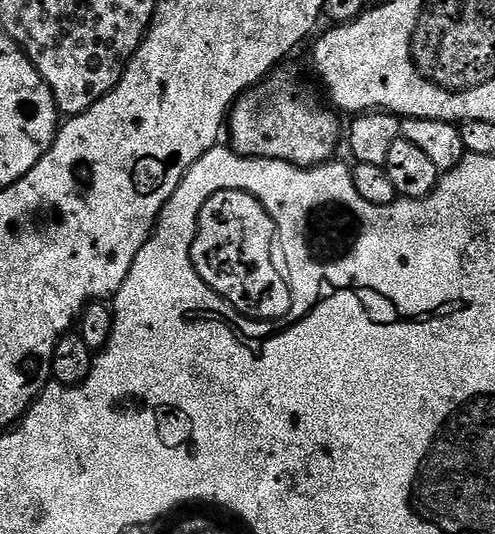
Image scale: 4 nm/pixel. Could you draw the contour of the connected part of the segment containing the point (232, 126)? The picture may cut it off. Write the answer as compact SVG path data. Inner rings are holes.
M284 70L273 71L267 79L257 83L251 91L244 92L236 100L226 123L227 134L232 134L230 146L237 155L251 159L277 159L293 163L295 167L319 167L329 162L335 156L332 154L342 147L341 116L323 98L320 100L298 76Z

